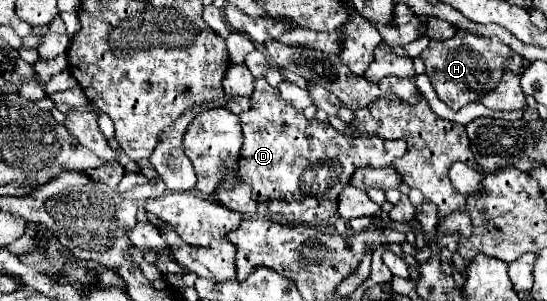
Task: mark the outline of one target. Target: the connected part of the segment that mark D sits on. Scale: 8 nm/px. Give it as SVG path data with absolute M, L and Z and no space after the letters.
M263 78L255 80L251 108L239 114L245 144L241 148L239 180L227 178L209 196L235 212L271 214L287 224L311 224L333 218L339 208L339 194L359 168L385 168L395 158L407 154L405 140L385 140L379 136L341 136L329 122L307 120L303 112L289 108Z

